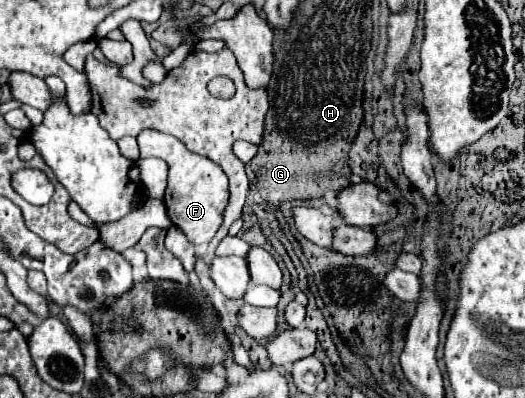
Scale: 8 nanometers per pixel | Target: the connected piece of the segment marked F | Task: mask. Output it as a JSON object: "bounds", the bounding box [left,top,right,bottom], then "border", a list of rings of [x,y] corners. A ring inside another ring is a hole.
{"bounds":[138,131,228,247],"border":[[[142,131],[138,135],[138,145],[142,157],[158,157],[168,163],[168,187],[164,195],[164,203],[168,207],[168,215],[176,227],[180,227],[196,247],[208,245],[216,231],[222,225],[224,209],[228,205],[228,177],[226,173],[210,159],[196,155],[184,147],[176,137],[158,133],[158,131]]]}

